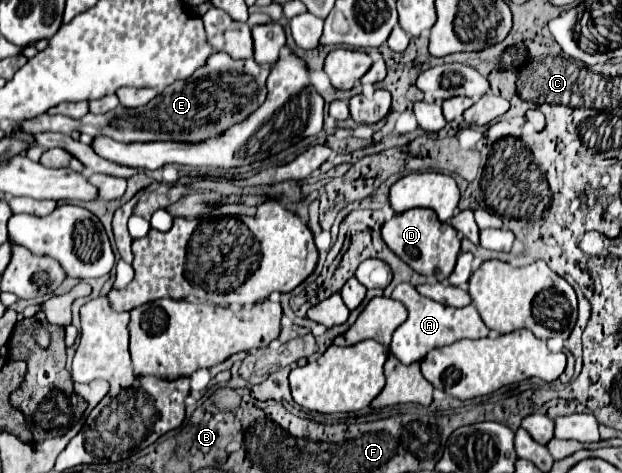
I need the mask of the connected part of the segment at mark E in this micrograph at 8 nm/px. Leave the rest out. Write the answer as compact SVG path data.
M215 52L209 56L207 64L199 68L191 78L177 80L167 86L161 94L157 94L149 104L141 108L125 108L117 106L105 114L85 114L81 120L73 120L67 116L49 116L43 114L35 120L21 122L25 132L63 132L71 134L79 130L89 136L109 136L119 142L201 142L211 140L213 136L221 136L221 132L229 130L229 126L245 120L253 114L267 96L265 80L269 76L269 68L259 66L255 60L233 60L225 52Z

